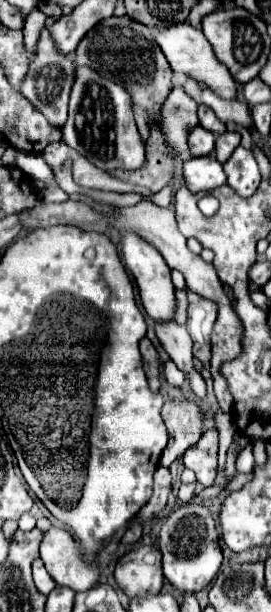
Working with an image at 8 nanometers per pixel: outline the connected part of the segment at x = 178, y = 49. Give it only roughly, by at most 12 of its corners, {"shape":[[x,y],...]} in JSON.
{"shape":[[189,22],[153,30],[173,72],[235,98],[235,80]]}

